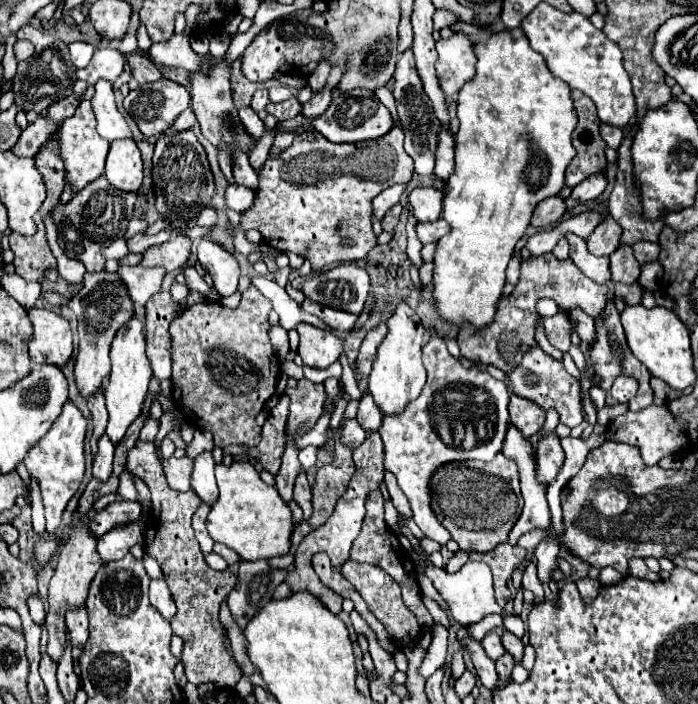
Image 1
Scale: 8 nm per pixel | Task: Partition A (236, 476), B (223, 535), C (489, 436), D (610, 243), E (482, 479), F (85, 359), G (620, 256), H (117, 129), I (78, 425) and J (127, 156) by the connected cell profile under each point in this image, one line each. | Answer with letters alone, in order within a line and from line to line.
A B
C
D
E
F
G
H
I
J

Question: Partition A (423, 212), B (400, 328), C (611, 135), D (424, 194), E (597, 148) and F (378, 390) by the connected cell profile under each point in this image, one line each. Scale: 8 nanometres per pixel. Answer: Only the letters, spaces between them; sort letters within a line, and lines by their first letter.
A D
B F
C
E

